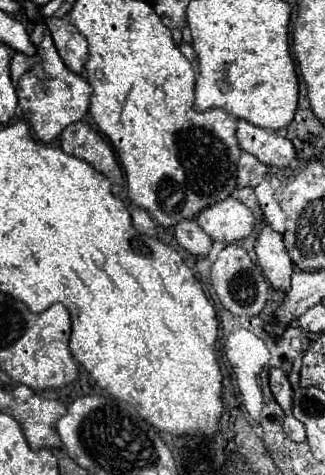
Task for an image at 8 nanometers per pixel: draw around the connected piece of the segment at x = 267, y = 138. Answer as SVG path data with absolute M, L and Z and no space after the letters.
M238 120L238 144L244 152L256 156L266 166L288 166L294 160L294 146L274 130L258 128L246 120Z

